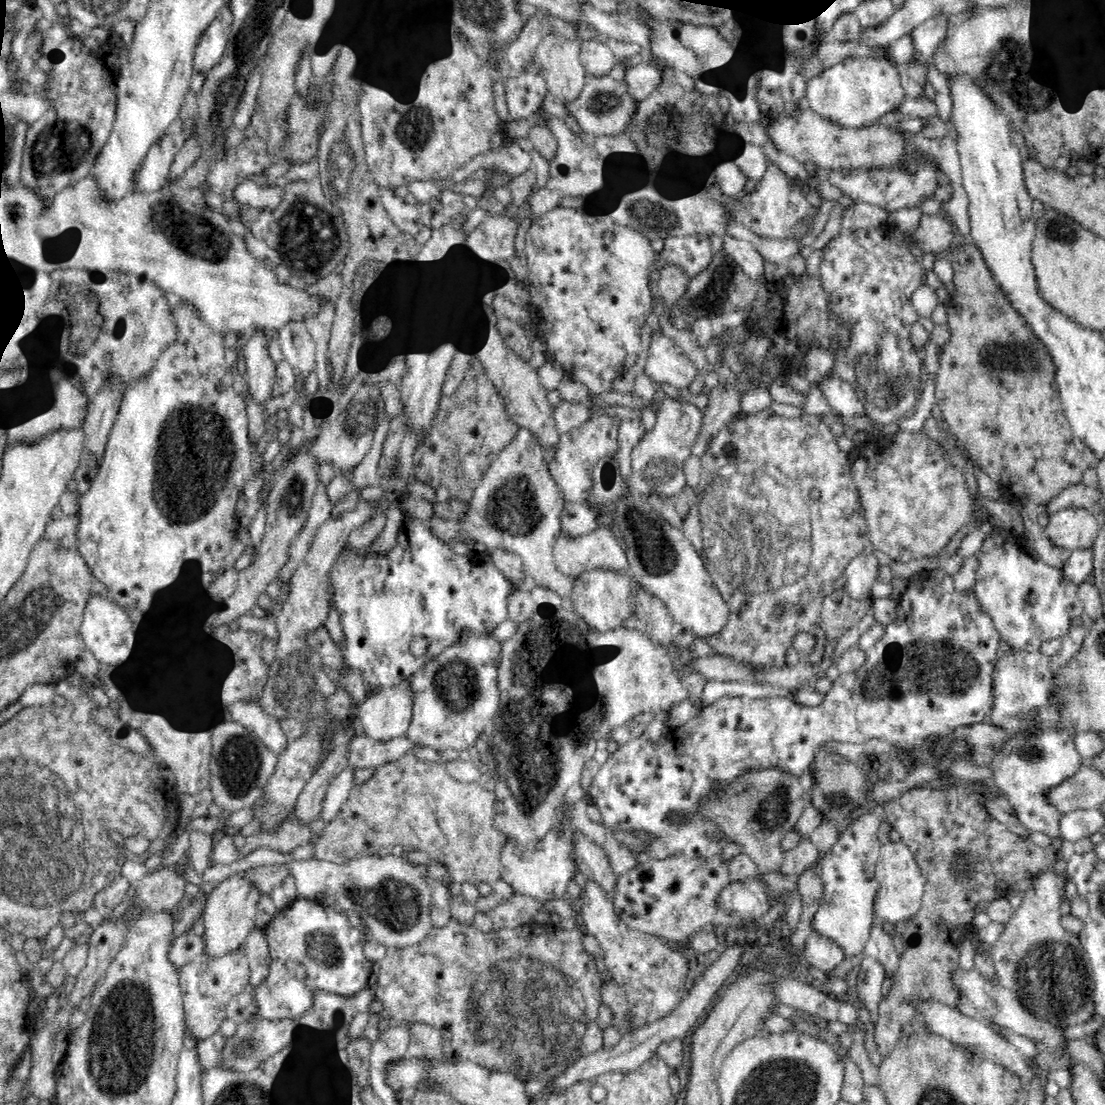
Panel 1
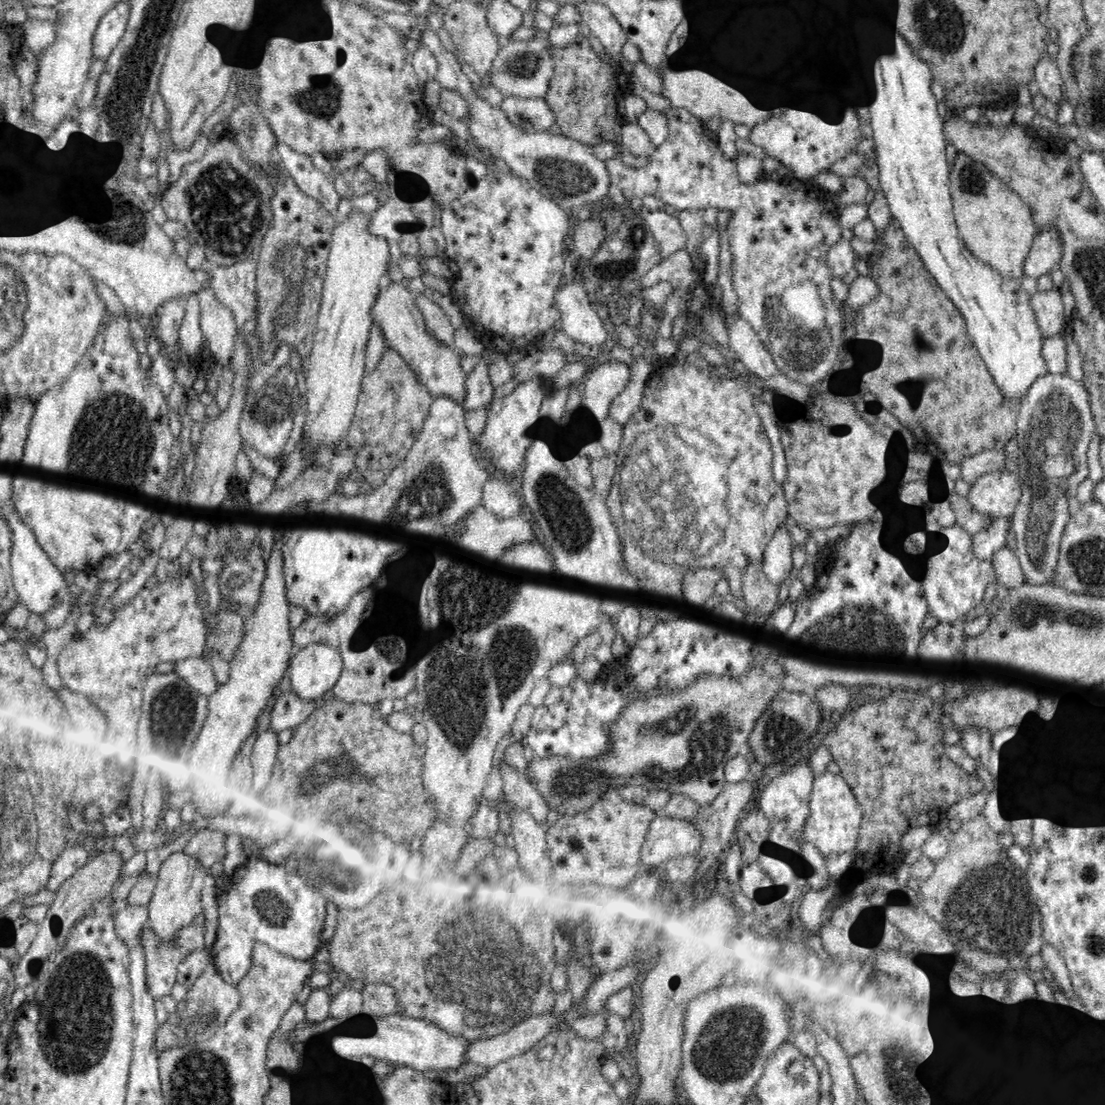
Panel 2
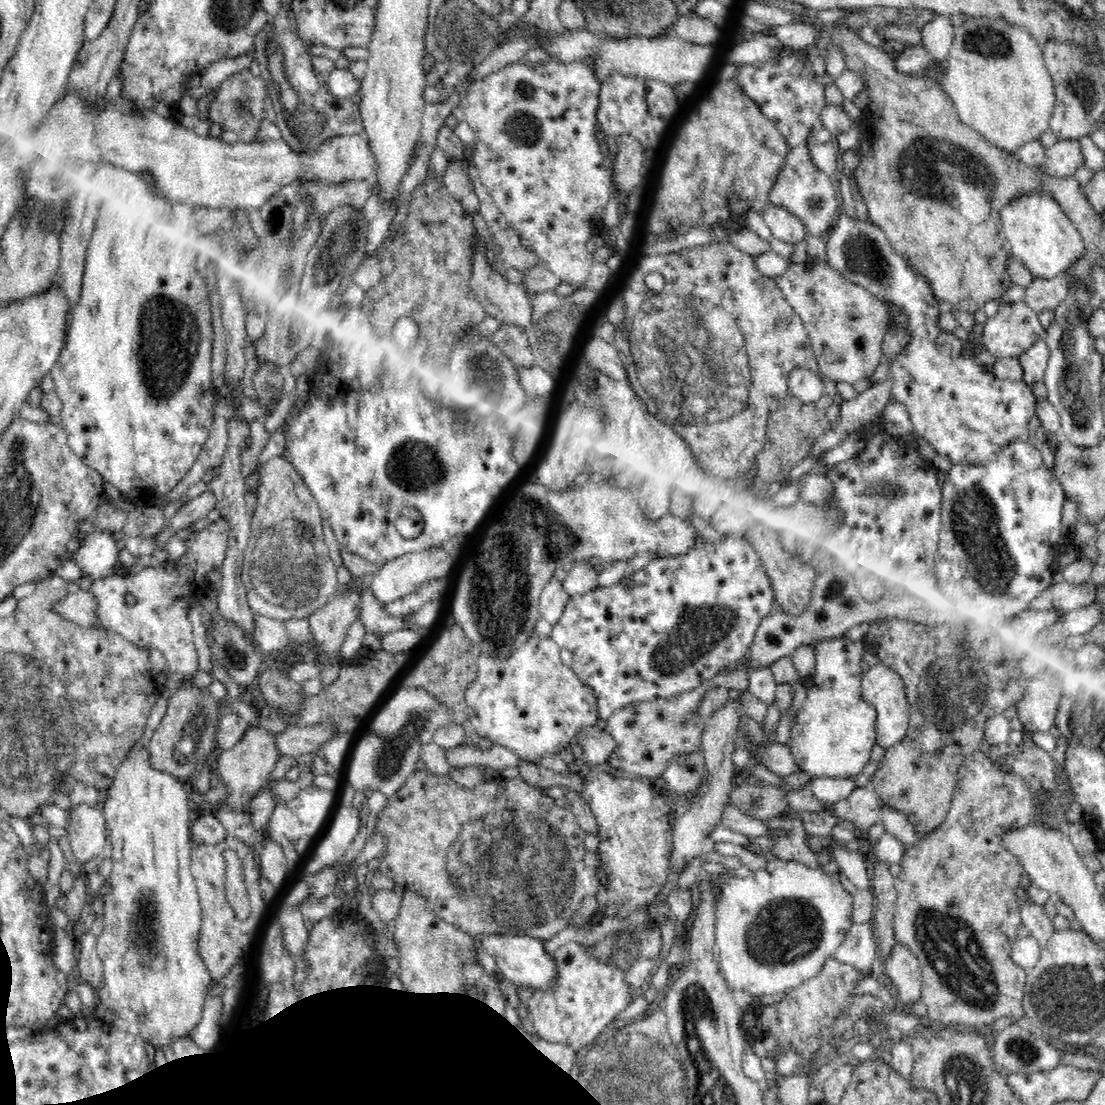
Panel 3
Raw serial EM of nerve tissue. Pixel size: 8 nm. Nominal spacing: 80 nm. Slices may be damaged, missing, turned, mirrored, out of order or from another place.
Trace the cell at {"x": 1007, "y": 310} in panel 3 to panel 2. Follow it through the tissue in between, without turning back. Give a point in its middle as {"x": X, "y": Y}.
{"x": 998, "y": 494}

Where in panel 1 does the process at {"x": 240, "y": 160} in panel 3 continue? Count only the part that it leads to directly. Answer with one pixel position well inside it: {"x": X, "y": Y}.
{"x": 191, "y": 250}

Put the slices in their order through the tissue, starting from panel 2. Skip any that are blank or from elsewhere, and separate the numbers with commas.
2, 1, 3

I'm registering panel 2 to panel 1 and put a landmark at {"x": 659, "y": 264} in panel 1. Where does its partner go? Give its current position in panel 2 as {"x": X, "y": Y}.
{"x": 573, "y": 229}

